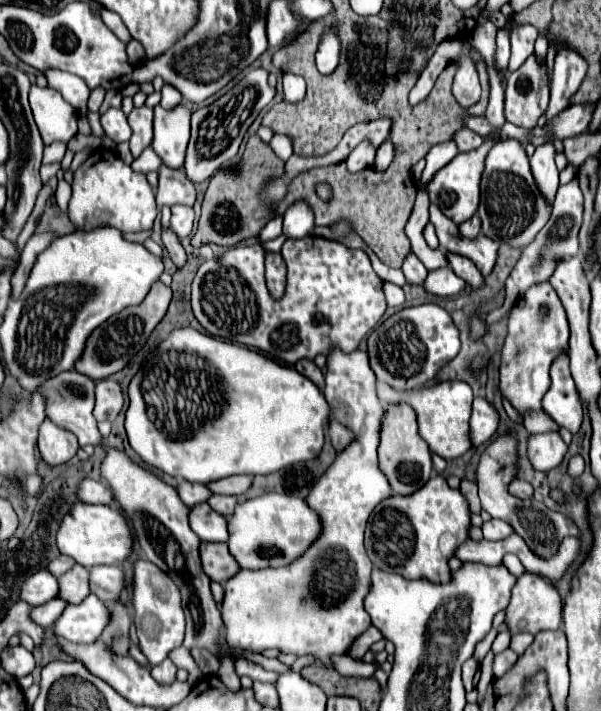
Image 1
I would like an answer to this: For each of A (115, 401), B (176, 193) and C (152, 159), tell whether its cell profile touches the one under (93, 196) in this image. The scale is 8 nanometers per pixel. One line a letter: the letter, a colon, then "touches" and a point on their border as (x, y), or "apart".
A: apart
B: touches (155, 200)
C: touches (135, 171)

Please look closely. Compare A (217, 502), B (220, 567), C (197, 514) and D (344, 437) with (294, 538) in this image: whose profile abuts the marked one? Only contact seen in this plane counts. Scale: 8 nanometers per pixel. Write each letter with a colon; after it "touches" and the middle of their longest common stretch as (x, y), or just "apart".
A: touches (233, 511)
B: touches (232, 555)
C: touches (227, 530)
D: apart

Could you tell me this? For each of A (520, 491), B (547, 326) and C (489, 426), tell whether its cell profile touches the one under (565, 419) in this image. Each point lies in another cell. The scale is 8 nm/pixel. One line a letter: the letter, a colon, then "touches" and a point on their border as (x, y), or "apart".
A: apart
B: touches (550, 378)
C: apart

